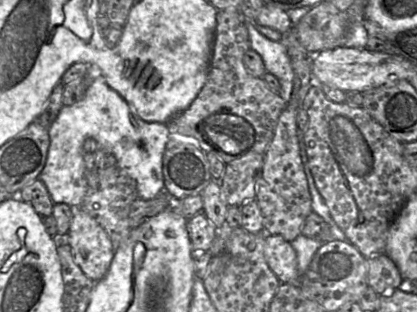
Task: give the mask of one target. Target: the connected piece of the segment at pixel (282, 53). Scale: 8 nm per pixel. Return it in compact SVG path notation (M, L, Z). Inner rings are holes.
M245 19L250 47L262 57L266 71L279 80L279 94L288 102L293 90L294 71L287 47L282 42L271 41L262 35L252 24L252 20L255 19Z

